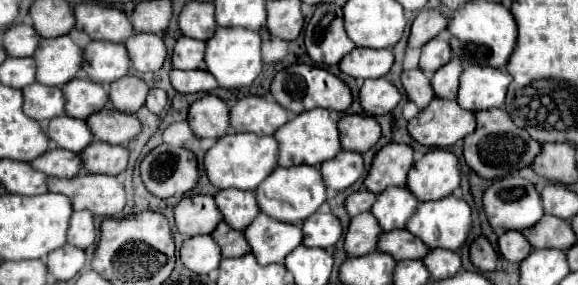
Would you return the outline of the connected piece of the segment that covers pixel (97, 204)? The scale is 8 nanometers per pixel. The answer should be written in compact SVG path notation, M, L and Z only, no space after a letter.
M80 175L74 179L48 179L48 191L64 193L72 199L74 211L88 209L96 217L118 215L126 205L126 191L118 177Z

